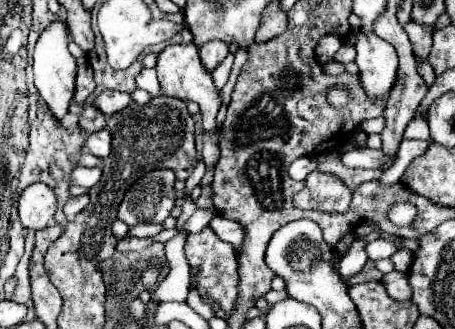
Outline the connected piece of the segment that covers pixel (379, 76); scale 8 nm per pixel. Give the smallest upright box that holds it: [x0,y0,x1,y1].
[357,32,397,96]

